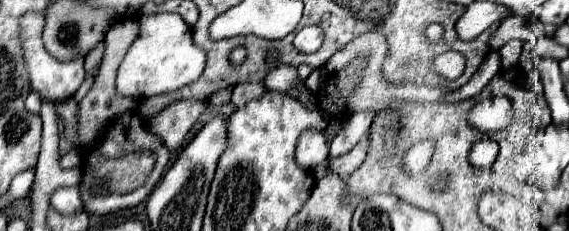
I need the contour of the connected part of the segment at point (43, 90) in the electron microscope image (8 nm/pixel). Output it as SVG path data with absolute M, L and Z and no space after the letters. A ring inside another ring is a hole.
M29 38L21 42L21 50L29 72L31 88L39 92L45 102L57 104L61 100L71 98L75 90L79 90L83 80L85 56L59 62L43 48L43 42Z

